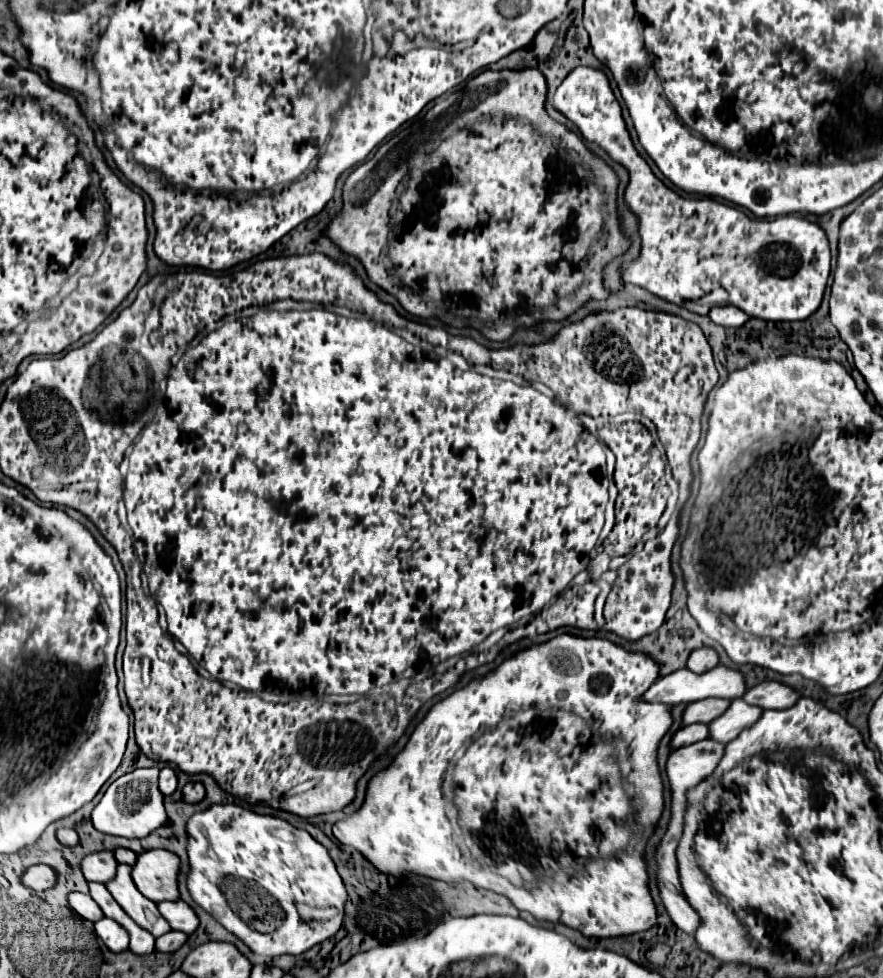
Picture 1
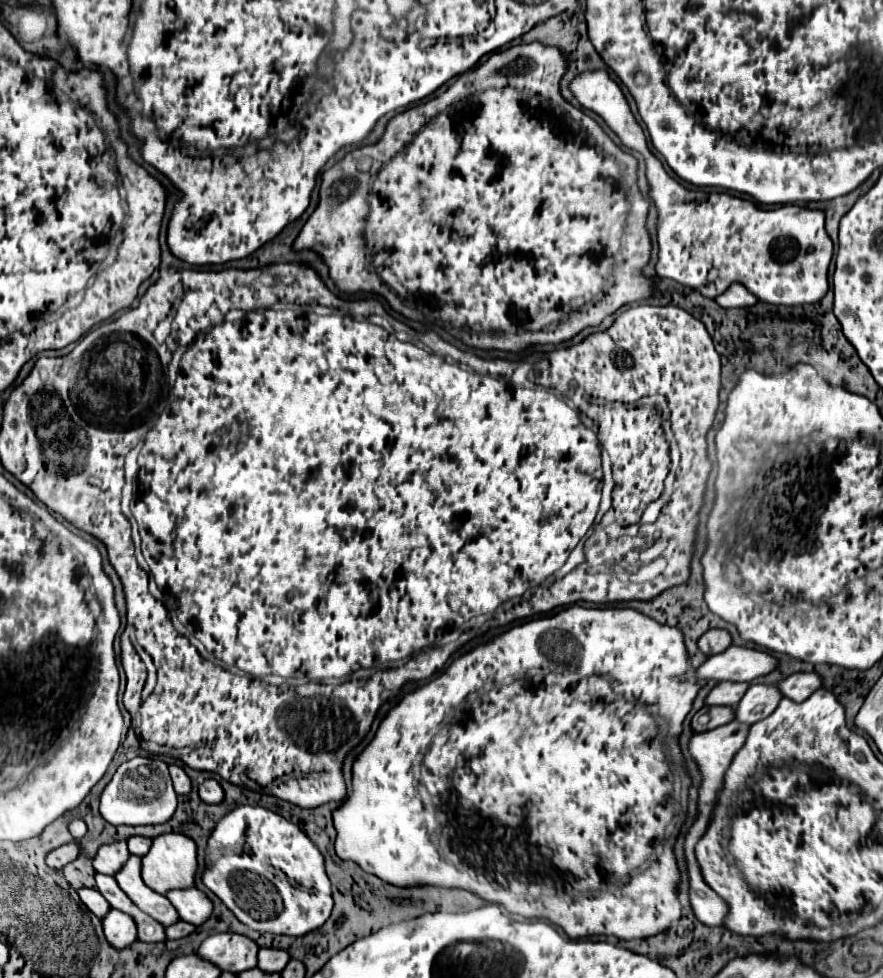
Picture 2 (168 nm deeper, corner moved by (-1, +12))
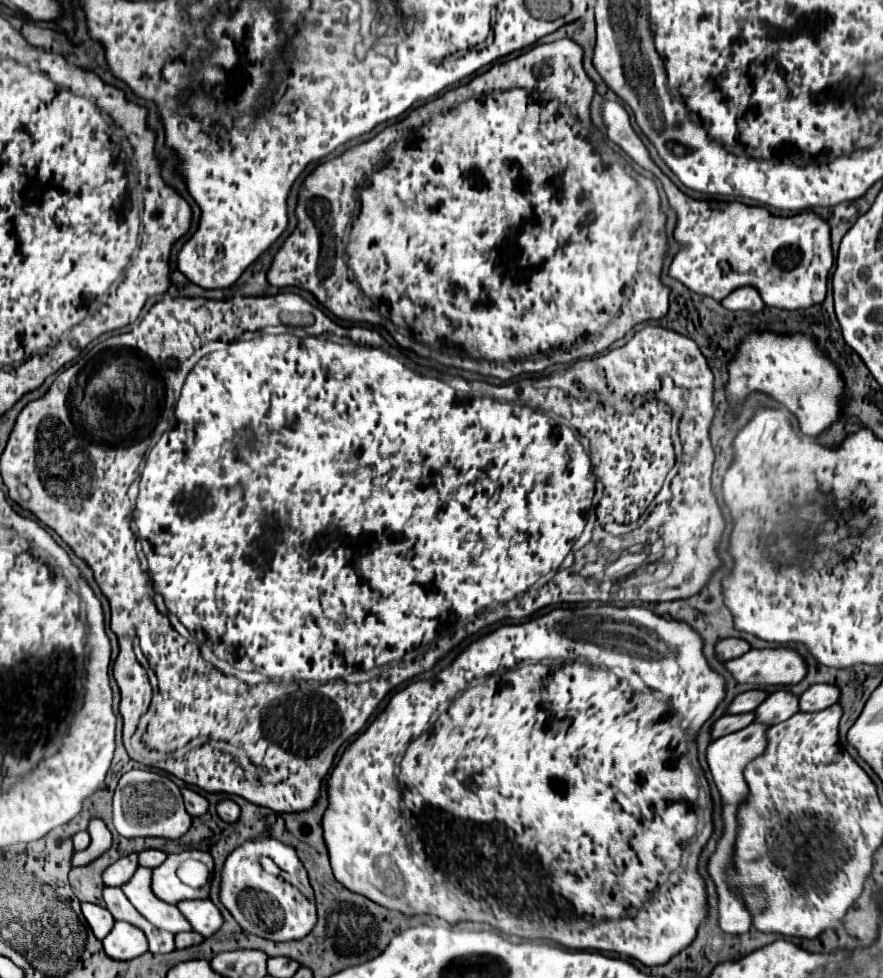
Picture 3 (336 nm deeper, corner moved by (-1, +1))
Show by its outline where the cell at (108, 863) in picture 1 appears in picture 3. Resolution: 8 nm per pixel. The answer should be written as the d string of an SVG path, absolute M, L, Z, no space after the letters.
M131 853L127 857L121 857L117 863L109 865L105 869L103 881L109 887L121 887L121 885L125 885L133 877L133 873L135 873L137 867L139 867L139 855L137 853Z

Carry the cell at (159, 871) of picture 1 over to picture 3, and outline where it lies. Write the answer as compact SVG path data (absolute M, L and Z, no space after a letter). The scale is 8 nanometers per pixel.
M183 851L177 855L169 855L163 865L153 869L153 885L151 885L153 893L165 903L179 903L183 899L207 899L209 897L209 891L193 889L179 881L175 871L183 859L197 859L205 863L209 869L213 869L213 857L205 851Z

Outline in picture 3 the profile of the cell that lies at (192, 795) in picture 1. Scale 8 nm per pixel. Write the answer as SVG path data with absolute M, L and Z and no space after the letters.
M225 799L225 801L221 801L221 803L217 805L217 813L219 813L219 817L223 817L223 821L235 823L235 821L239 821L241 809L239 809L239 805L233 803L231 799Z

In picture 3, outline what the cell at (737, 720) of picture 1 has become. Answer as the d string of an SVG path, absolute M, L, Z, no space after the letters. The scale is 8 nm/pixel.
M775 691L759 705L755 713L757 713L755 721L759 723L765 723L765 725L783 723L795 713L799 713L799 697L789 691Z

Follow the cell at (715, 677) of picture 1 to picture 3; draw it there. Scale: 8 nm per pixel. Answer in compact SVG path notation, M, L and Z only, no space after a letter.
M791 647L751 649L725 665L739 683L795 685L807 675L805 659Z

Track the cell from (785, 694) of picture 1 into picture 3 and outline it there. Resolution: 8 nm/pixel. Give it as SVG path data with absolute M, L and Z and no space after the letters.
M811 685L801 697L799 707L801 711L823 711L835 703L839 703L839 687L835 685Z

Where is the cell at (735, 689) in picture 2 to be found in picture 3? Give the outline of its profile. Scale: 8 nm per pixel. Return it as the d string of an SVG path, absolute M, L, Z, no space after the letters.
M753 689L753 691L745 691L741 695L735 697L735 701L731 703L729 707L729 713L747 713L747 711L755 711L763 699L767 697L769 693L767 691L761 691L761 689Z

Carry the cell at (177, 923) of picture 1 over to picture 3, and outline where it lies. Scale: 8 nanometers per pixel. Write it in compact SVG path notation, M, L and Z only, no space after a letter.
M201 899L199 901L181 901L177 907L187 917L191 927L197 933L201 933L203 937L211 937L223 925L221 911L209 899L203 899L203 901Z

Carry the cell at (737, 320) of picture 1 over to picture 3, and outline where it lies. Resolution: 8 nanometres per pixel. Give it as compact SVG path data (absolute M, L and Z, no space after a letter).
M739 287L723 299L723 307L729 311L761 311L765 305L755 287Z

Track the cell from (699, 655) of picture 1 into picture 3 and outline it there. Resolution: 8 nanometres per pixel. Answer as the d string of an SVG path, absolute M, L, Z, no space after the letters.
M723 639L717 643L717 657L721 661L729 661L729 659L745 655L749 649L751 649L751 645L743 639Z

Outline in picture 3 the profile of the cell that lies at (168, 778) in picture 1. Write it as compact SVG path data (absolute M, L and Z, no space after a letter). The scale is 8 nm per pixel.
M187 787L181 793L183 793L183 799L185 799L187 813L191 813L193 817L199 817L199 815L205 815L207 813L209 803L207 803L207 799L203 795L199 795L199 793L195 793L195 791L187 789Z

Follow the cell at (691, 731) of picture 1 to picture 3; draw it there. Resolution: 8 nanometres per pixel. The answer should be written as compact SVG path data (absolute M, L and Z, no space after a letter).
M755 711L741 713L741 715L725 715L725 717L721 717L719 721L715 721L713 731L711 731L711 737L713 737L713 739L719 739L719 737L723 737L723 735L741 731L741 729L745 729L747 725L751 725L753 721L755 721Z

